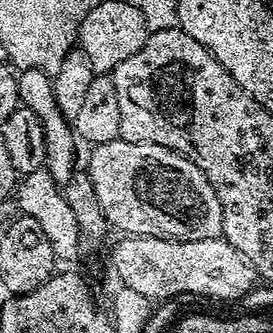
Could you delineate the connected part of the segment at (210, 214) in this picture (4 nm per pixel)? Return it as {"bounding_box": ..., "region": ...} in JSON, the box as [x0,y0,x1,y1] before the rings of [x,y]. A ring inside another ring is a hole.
{"bounding_box":[86,139,224,241],"region":[[[115,139],[93,146],[92,156],[86,164],[90,181],[93,182],[95,196],[109,228],[124,231],[125,236],[149,235],[159,239],[182,241],[202,241],[218,239],[224,234],[222,229],[222,205],[214,185],[206,181],[206,173],[194,165],[186,156],[179,155],[174,149],[166,149],[157,143],[140,143]]]}

